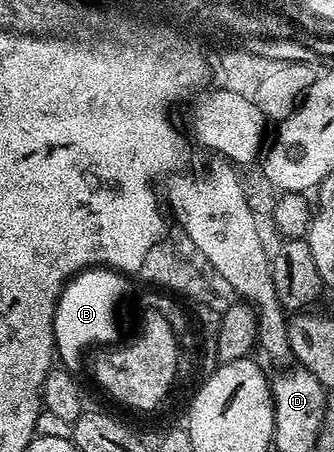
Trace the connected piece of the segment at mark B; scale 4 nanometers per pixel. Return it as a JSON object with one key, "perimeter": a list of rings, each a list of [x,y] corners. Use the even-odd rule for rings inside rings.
{"perimeter":[[[89,268],[74,275],[66,283],[53,315],[54,348],[60,364],[66,371],[80,372],[83,351],[89,345],[107,345],[114,342],[115,309],[128,291],[129,283],[124,274],[112,268]]]}

